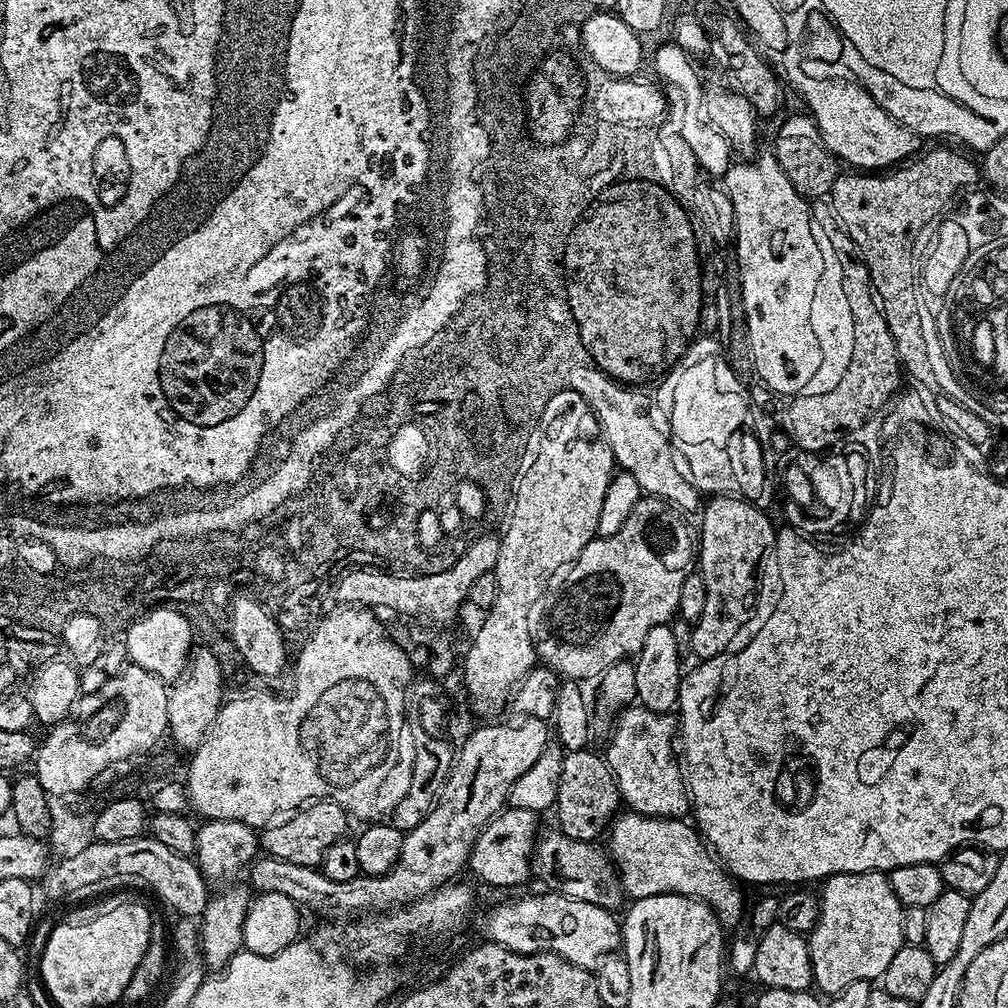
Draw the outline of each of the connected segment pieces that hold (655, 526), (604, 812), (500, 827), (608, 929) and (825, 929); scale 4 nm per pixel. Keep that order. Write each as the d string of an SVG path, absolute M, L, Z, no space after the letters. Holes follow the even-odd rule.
M645 495L634 506L634 510L630 510L630 518L626 518L626 522L622 522L622 530L618 530L618 534L613 536L597 535L596 538L586 546L580 553L577 560L569 565L566 571L551 585L550 590L543 593L544 600L535 601L532 604L532 612L528 616L528 621L532 627L532 639L536 646L536 655L541 665L548 665L561 677L577 682L585 682L584 680L595 681L610 666L620 661L627 661L629 658L635 657L639 653L640 648L646 639L646 634L653 630L654 626L659 624L668 624L672 619L671 616L677 615L680 606L680 595L682 594L682 582L686 582L688 573L694 568L694 532L688 529L685 517L667 504L665 500L659 500L656 496Z
M565 752L562 762L562 782L558 786L558 798L554 813L560 819L559 831L565 832L575 840L596 842L605 835L614 817L621 811L622 801L616 779L608 769L608 762L603 755L582 752ZM620 808L620 809L619 809Z
M505 807L503 811L497 813L495 817L481 830L481 833L478 834L477 840L473 844L472 852L469 854L467 867L472 870L473 874L477 876L484 884L493 884L496 888L512 888L515 884L524 884L528 880L528 864L530 868L530 861L533 859L536 845L538 843L538 831L536 832L536 827L540 824L541 817L535 812L530 810L518 810L517 808Z
M544 890L541 896L524 896L521 900L508 900L500 904L489 916L480 920L481 937L487 938L491 943L501 944L503 948L509 948L511 952L521 952L529 956L535 952L552 952L561 956L566 962L570 962L579 968L595 969L597 963L615 953L622 944L622 924L616 920L609 909L602 906L594 906L590 902L582 902L578 898L561 896L559 891Z
M840 872L823 881L824 893L819 893L820 913L815 926L807 933L806 939L812 963L812 983L825 992L825 997L838 995L846 986L859 980L876 982L890 966L894 954L905 944L904 915L906 909L898 902L887 875L882 872Z

